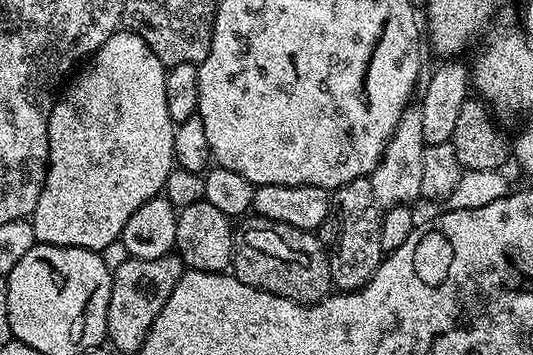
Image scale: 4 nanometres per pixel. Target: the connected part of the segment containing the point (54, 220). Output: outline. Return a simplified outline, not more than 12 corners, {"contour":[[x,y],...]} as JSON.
{"contour":[[118,29],[63,88],[37,243],[174,170],[166,68]]}

